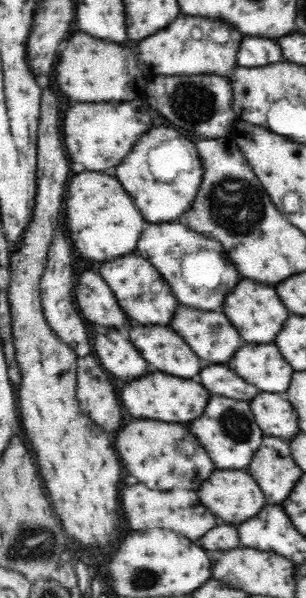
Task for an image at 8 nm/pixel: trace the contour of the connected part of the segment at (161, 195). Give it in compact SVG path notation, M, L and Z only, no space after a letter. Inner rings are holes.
M159 125L148 130L146 134L142 134L138 140L138 144L134 144L132 154L128 154L128 156L124 158L124 164L120 164L118 172L114 172L114 174L116 174L118 180L124 184L124 188L128 190L128 194L132 196L134 204L140 208L140 212L142 212L142 216L144 216L146 220L156 223L170 223L172 221L182 220L183 215L192 208L192 204L194 204L196 200L196 194L198 194L200 184L203 180L204 165L198 154L196 143L173 128ZM172 138L179 138L180 142L187 147L192 157L192 170L190 170L190 172L178 172L173 180L166 182L166 180L158 180L158 178L152 174L150 164L148 164L148 154L151 149L162 145Z

